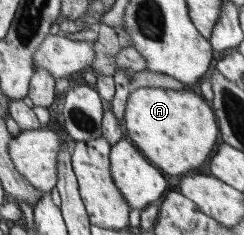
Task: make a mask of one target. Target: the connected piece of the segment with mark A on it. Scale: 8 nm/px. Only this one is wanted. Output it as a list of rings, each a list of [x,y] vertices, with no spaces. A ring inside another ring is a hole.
[[[159,87],[135,88],[129,92],[124,106],[125,136],[139,148],[147,162],[165,174],[177,176],[205,164],[207,154],[213,152],[219,134],[214,112],[209,104],[187,90]]]

